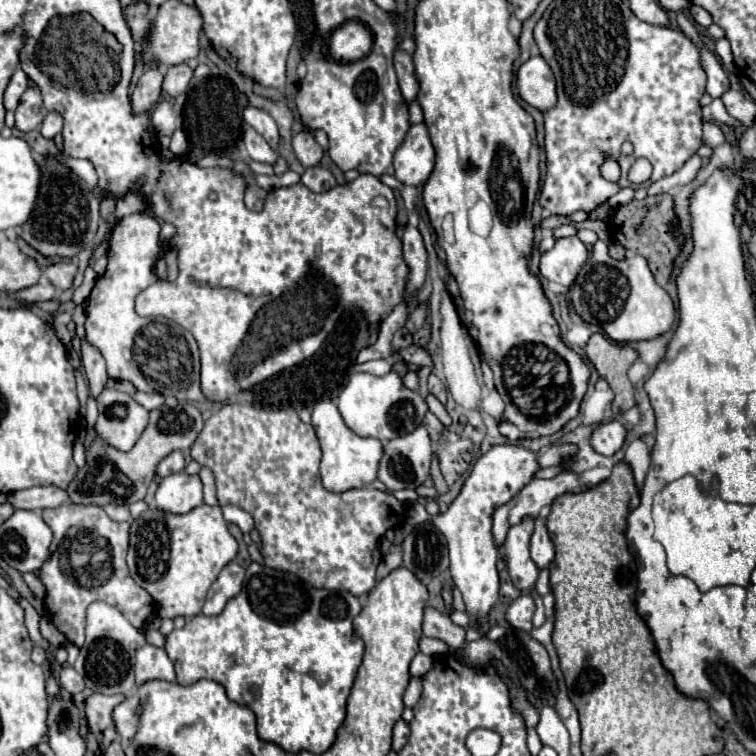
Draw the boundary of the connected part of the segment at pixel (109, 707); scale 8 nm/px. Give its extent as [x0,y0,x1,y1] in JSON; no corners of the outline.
[86,694,126,738]

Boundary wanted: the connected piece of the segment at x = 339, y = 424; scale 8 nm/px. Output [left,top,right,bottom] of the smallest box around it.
[312,402,382,492]

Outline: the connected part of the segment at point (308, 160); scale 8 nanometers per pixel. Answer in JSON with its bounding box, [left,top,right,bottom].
[292,132,324,168]

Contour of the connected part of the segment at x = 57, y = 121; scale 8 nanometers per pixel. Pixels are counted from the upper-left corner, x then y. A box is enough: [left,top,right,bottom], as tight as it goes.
[40,112,62,138]

